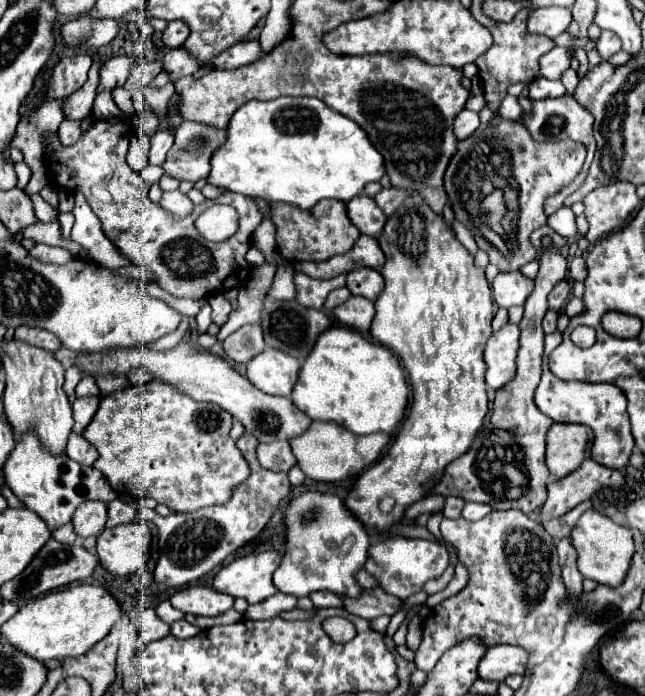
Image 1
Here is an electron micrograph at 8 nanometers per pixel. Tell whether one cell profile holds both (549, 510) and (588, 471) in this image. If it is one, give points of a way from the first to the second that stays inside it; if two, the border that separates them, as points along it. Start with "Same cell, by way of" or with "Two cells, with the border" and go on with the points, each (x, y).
Same cell, by way of (553, 500)

